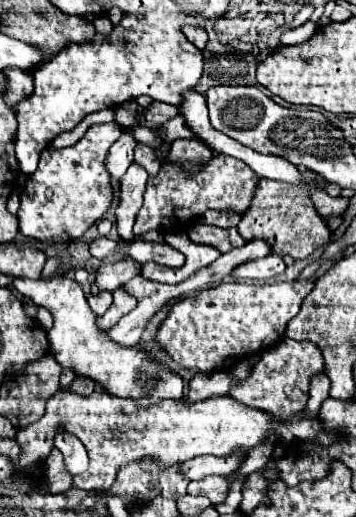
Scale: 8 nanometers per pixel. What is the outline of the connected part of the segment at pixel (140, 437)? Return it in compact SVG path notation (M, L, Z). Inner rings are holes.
M56 392L48 404L46 404L46 414L36 420L34 424L28 424L24 428L18 430L16 440L22 444L22 464L36 464L36 462L44 462L46 456L52 452L54 448L54 436L56 436L56 426L64 426L66 432L76 434L86 450L88 450L88 458L90 458L90 466L88 470L73 479L73 486L82 490L110 490L110 486L116 480L118 468L122 464L140 460L140 458L154 458L154 462L158 462L158 466L166 468L170 464L178 464L190 458L196 458L200 454L214 454L214 456L226 456L226 452L250 452L260 440L264 440L266 432L274 430L280 434L280 442L296 442L296 440L314 440L322 446L332 444L334 440L340 440L334 434L328 434L322 430L320 426L320 418L308 418L304 414L296 414L288 420L276 422L272 416L258 412L256 408L248 408L244 404L240 404L238 400L232 400L230 396L220 396L220 398L206 398L200 400L196 404L186 404L184 400L160 400L158 404L150 406L150 408L140 408L136 404L136 400L120 400L116 396L110 396L108 392L92 392L90 396L80 396L76 392Z

